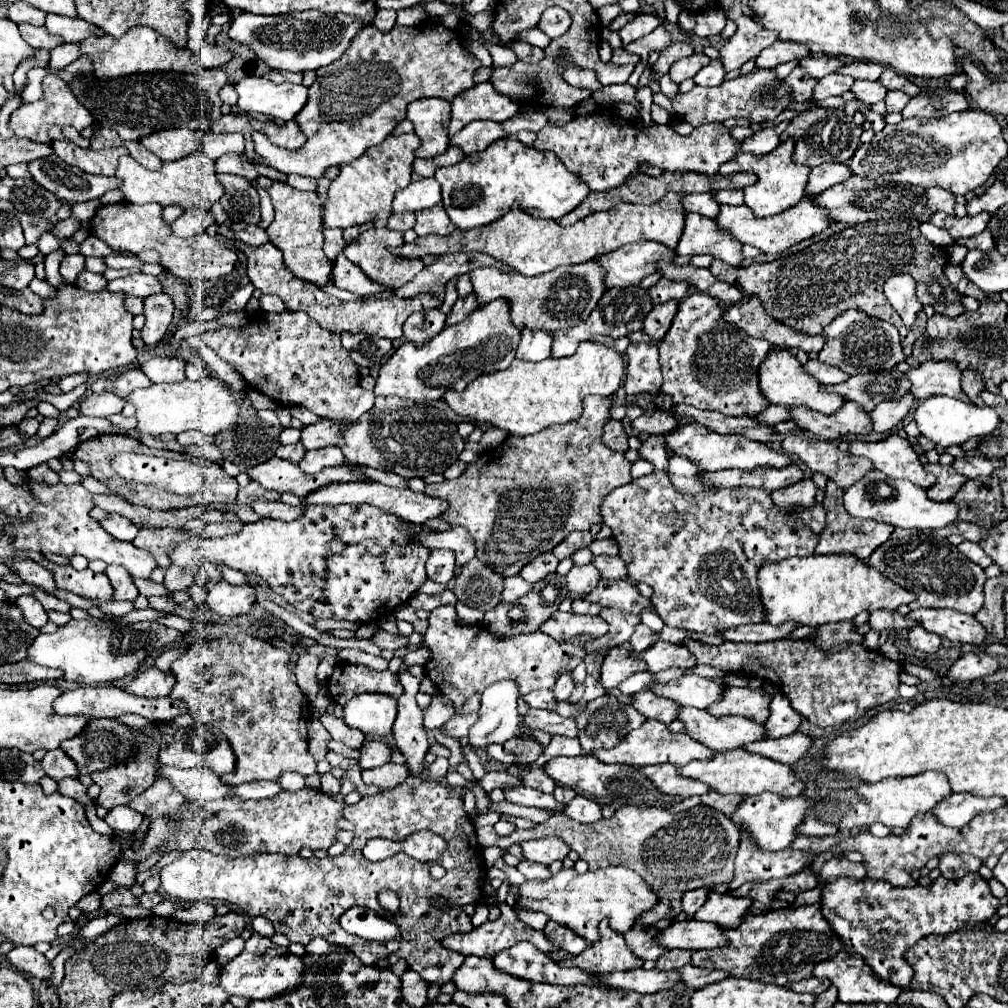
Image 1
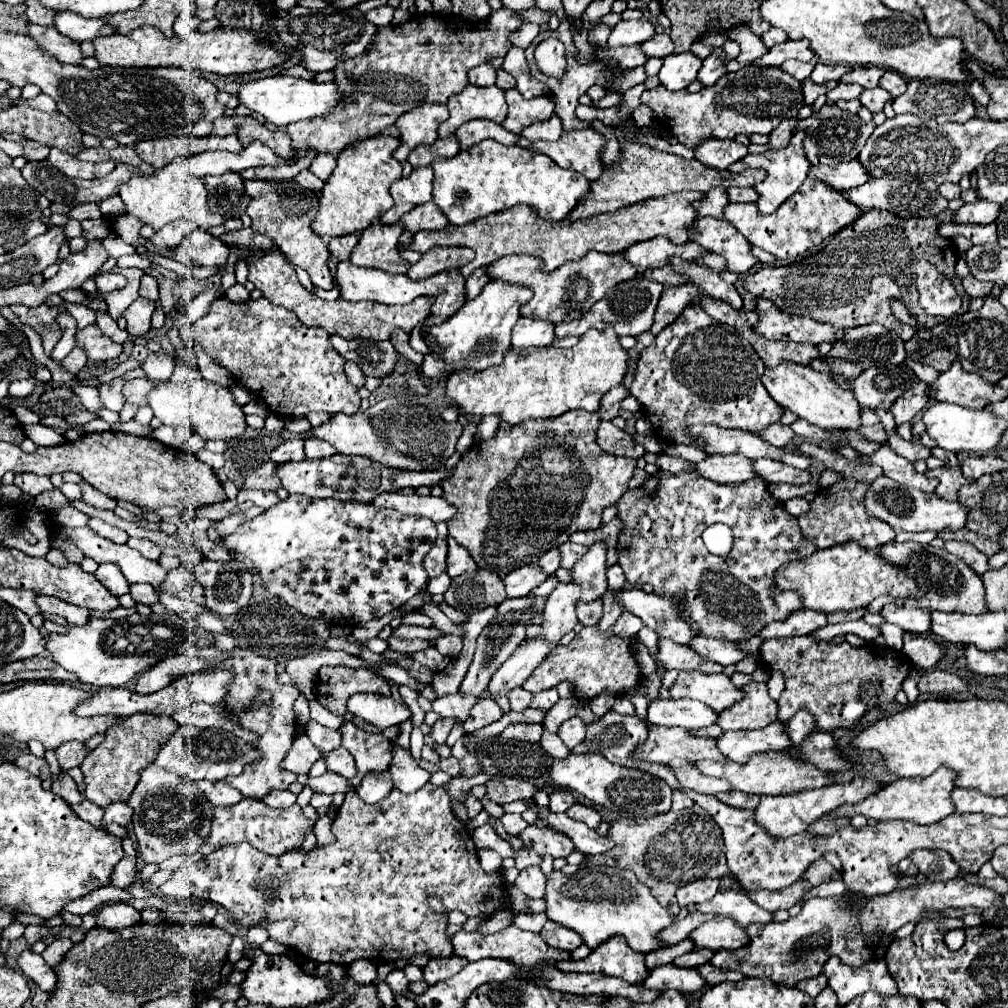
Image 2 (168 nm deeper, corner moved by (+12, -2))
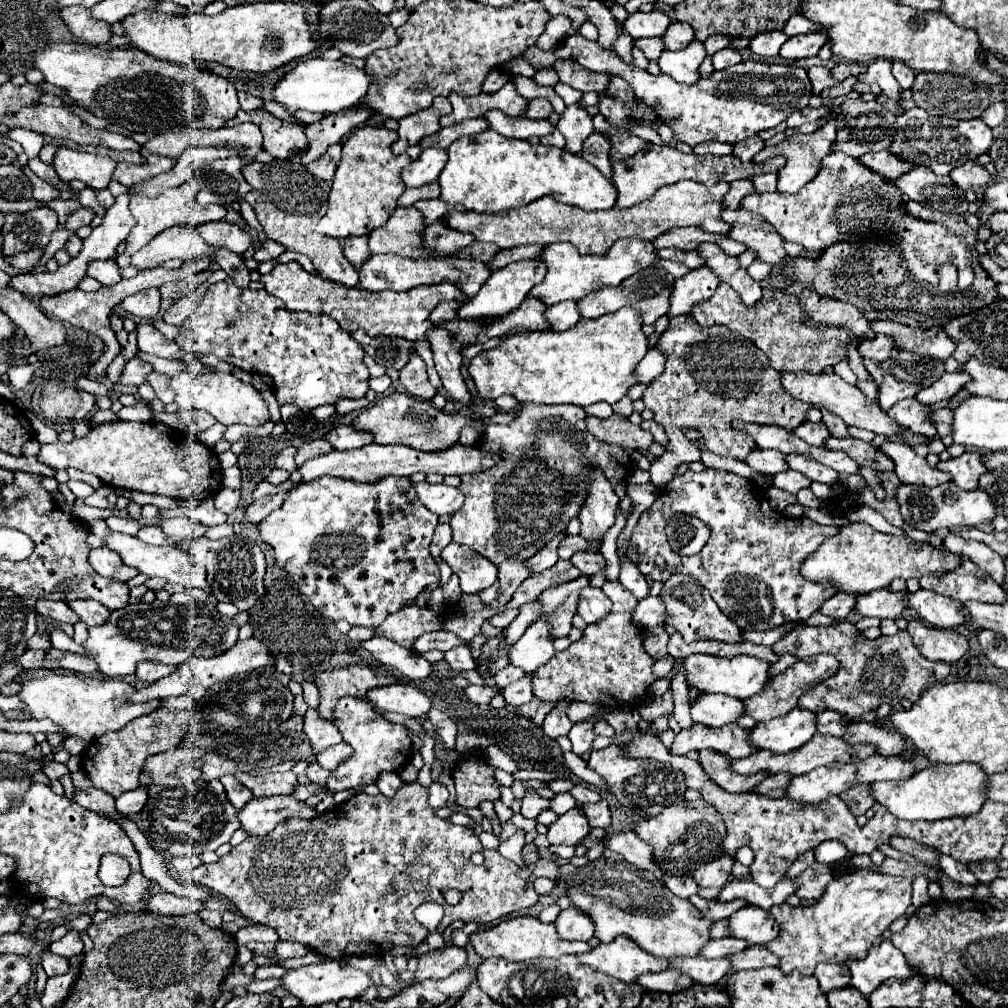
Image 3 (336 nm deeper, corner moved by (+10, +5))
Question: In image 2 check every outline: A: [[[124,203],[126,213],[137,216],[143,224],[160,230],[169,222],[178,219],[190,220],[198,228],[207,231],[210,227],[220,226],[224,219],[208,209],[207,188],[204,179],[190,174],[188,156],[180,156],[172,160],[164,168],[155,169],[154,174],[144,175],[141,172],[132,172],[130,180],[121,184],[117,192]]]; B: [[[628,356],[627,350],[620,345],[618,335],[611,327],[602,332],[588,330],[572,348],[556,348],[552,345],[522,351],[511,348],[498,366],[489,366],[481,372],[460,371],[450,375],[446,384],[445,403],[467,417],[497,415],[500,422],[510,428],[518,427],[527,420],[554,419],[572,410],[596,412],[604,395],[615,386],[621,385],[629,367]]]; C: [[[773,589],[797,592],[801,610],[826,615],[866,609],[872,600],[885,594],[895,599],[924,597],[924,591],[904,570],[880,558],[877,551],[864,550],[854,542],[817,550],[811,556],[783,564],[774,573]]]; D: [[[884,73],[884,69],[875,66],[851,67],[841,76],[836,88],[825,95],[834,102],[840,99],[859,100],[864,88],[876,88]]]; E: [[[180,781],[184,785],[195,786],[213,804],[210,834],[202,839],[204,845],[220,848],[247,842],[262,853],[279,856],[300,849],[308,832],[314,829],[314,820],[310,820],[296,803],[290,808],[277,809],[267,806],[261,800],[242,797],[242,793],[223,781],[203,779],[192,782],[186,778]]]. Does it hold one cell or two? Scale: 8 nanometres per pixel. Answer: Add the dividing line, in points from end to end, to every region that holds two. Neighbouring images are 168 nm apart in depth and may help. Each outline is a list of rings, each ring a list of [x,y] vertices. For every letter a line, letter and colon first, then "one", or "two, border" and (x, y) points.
A: one
B: one
C: one
D: two, border (840, 81), (858, 83), (863, 88)
E: two, border (243, 797), (240, 801), (228, 806), (215, 805), (213, 807)

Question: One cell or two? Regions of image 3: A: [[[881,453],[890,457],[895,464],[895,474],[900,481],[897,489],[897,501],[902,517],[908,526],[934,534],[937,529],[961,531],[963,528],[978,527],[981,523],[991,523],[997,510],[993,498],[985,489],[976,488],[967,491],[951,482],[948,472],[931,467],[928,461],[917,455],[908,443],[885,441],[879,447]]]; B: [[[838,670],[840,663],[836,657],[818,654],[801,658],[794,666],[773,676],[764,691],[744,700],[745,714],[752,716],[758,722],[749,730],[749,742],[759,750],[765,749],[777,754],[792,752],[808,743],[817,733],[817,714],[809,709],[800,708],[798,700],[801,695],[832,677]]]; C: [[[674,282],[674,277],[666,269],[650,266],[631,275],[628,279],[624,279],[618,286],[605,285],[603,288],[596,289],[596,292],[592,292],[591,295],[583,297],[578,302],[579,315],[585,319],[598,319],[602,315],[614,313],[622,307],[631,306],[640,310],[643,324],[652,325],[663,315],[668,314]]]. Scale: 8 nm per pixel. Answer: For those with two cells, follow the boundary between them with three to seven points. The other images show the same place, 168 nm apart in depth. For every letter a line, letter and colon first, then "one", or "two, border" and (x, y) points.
A: two, border (950, 482), (934, 486), (924, 486), (915, 483), (901, 484)
B: two, border (797, 706), (786, 714), (758, 722)
C: one

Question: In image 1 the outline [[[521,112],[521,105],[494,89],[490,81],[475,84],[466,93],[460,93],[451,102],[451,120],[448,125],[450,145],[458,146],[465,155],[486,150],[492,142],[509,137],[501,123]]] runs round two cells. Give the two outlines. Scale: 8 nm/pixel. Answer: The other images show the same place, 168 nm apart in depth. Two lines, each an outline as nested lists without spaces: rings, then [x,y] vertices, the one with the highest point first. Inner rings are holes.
[[[490,81],[475,84],[466,93],[460,93],[451,102],[451,120],[448,137],[475,121],[505,122],[521,112],[521,105],[494,89]]]
[[[494,121],[470,122],[450,137],[450,145],[458,146],[465,155],[486,150],[492,142],[509,137],[501,123]]]

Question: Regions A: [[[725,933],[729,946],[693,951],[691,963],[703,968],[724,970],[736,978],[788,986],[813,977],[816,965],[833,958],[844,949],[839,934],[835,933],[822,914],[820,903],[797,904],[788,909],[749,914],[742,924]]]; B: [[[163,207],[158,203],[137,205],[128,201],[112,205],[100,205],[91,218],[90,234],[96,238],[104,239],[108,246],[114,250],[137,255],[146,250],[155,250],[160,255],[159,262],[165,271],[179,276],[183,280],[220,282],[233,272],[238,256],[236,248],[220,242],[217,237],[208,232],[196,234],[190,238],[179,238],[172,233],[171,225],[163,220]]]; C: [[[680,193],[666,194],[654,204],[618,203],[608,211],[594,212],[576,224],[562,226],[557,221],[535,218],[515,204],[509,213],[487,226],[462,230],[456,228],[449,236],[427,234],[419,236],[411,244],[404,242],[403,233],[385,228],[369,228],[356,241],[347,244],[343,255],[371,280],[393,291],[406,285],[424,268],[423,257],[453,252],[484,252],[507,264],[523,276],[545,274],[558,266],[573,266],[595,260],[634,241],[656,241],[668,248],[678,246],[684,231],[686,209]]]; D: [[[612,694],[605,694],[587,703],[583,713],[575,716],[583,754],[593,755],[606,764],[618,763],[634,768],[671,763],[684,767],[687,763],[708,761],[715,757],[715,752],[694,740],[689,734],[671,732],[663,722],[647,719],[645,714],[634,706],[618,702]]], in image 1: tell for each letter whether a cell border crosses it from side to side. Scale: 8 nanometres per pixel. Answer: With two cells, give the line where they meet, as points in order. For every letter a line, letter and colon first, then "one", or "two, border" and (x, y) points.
A: one
B: one
C: two, border (405, 243), (391, 246), (388, 250), (398, 256), (421, 259)
D: two, border (647, 719), (639, 728), (632, 729), (623, 740), (612, 748), (601, 748), (592, 754)

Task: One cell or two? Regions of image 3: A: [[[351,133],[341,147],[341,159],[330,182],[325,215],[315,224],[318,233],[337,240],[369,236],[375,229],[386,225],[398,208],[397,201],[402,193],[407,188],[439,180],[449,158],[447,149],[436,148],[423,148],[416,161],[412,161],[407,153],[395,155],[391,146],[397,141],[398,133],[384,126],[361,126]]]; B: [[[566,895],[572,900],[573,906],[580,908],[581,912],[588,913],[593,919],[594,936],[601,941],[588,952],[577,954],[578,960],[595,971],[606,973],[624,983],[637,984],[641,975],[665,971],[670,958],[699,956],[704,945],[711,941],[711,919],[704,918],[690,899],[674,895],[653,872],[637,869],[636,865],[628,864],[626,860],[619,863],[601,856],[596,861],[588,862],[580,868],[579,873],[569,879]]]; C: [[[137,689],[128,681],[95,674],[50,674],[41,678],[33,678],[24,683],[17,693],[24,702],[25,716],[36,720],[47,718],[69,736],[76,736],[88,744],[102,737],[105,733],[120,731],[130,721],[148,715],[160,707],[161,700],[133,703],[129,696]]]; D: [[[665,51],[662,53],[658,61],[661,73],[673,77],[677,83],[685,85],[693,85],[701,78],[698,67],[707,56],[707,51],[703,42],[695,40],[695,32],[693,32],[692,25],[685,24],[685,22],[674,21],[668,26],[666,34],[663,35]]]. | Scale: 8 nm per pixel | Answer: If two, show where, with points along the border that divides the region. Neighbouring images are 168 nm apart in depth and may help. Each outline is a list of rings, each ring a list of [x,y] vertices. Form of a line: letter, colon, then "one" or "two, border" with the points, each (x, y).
A: two, border (412, 162), (400, 173), (400, 179), (406, 188)
B: two, border (601, 943), (623, 934), (653, 956), (668, 960)
C: one
D: two, border (695, 40), (692, 40), (684, 48), (665, 50)

